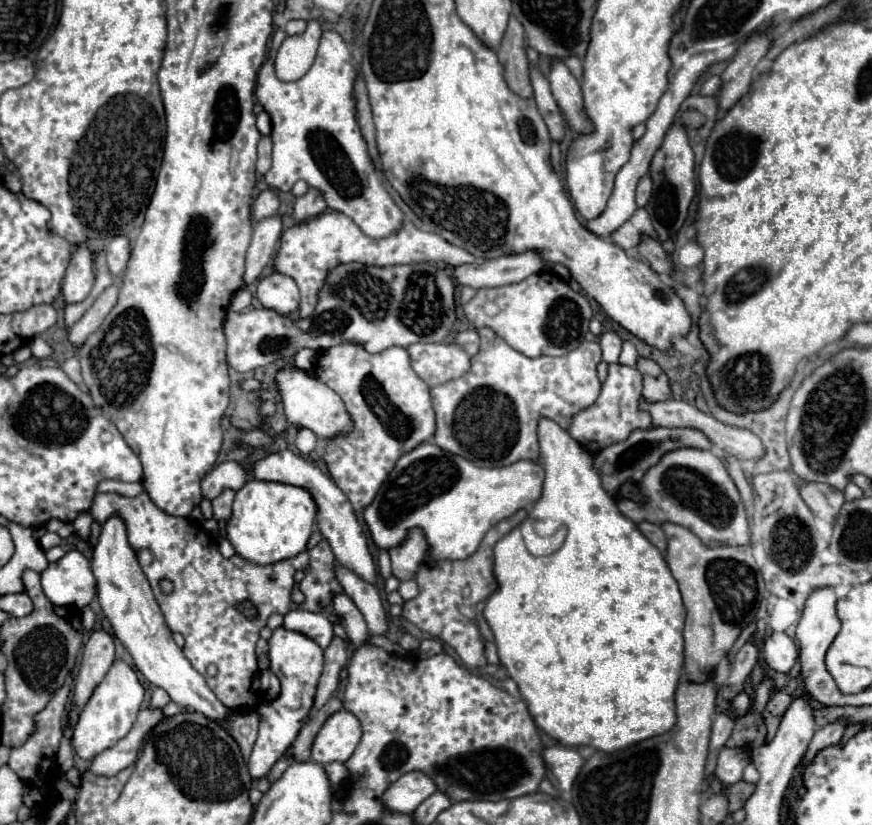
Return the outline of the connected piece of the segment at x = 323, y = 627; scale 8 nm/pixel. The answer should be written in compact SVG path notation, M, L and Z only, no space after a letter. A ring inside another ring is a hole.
M295 609L285 615L285 629L297 631L313 639L321 649L325 649L333 639L331 621L323 613L311 613L307 609Z

